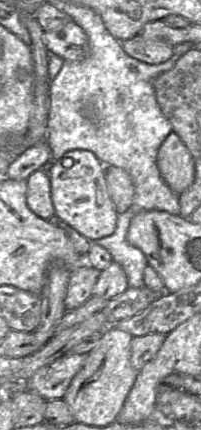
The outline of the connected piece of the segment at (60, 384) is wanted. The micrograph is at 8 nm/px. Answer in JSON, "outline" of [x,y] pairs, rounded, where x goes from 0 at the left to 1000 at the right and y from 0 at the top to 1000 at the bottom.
{"outline":[[[328,823],[184,860],[144,881],[144,909],[229,933],[313,928],[368,874],[413,853],[433,823]]]}

